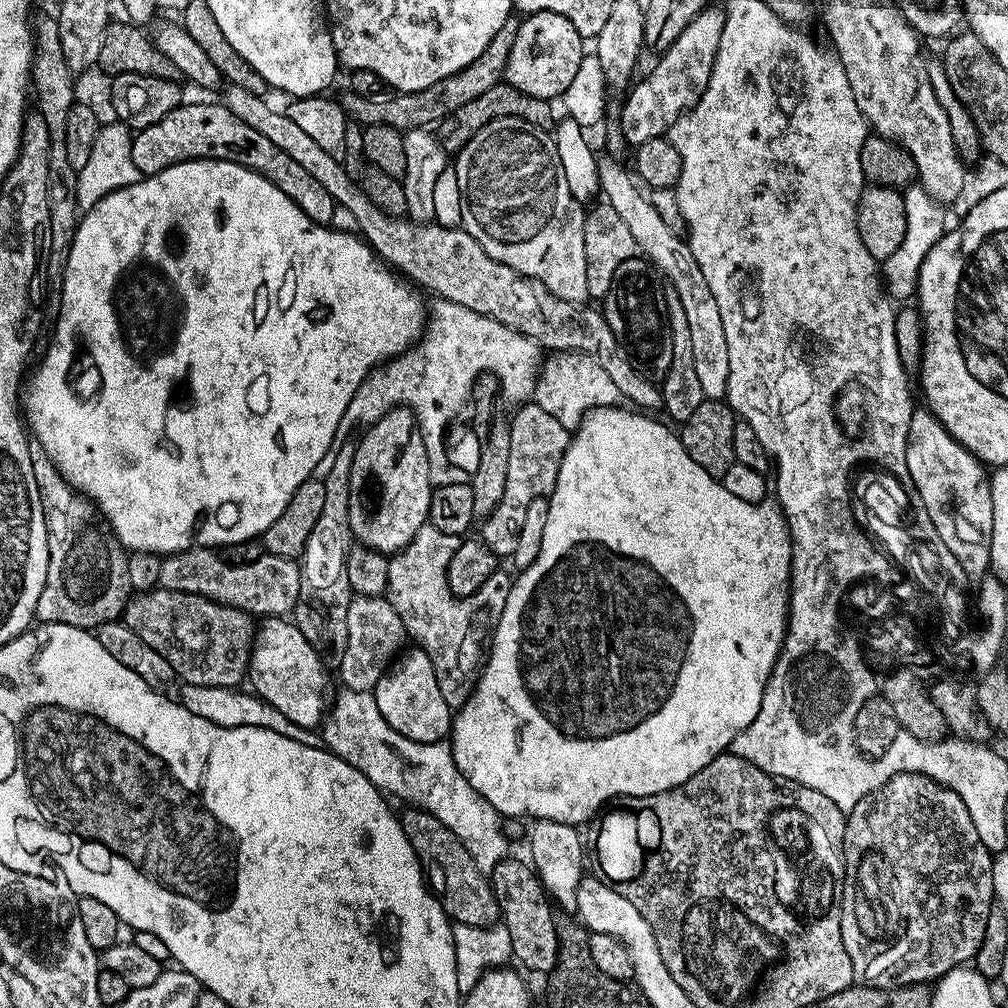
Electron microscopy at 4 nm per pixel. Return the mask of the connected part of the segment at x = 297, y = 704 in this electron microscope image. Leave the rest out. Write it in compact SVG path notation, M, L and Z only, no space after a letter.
M269 616L259 621L248 663L251 691L274 706L297 729L314 730L323 723L330 702L330 692L329 696L327 692L330 680L325 669L325 661L291 619Z

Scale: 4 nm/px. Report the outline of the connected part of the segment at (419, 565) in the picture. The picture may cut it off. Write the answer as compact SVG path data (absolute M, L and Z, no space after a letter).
M431 526L418 530L410 543L389 559L386 593L386 599L402 618L407 635L428 655L430 662L434 662L438 690L442 690L446 706L453 710L467 704L474 691L474 686L464 684L464 671L473 668L473 638L483 625L484 614L490 614L493 608L506 607L513 581L511 575L498 570L490 574L474 594L453 596L448 588L448 567L460 541L459 537L442 534L442 530Z

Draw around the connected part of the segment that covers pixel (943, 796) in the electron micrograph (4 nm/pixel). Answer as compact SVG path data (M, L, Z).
M900 772L897 776L891 776L889 780L878 790L874 790L866 798L862 798L862 802L858 802L858 806L854 806L854 810L847 813L846 823L844 826L844 892L840 896L840 925L842 926L842 942L846 946L846 954L850 954L850 966L852 967L852 978L857 985L865 988L901 988L907 984L928 984L935 982L940 977L945 976L952 968L959 968L967 965L969 962L975 961L979 947L982 946L983 935L986 933L987 918L990 916L991 908L994 905L994 882L992 881L992 861L993 853L989 852L982 841L979 840L978 832L974 828L973 819L966 808L962 798L948 788L946 785L939 784L938 781L931 780L918 773Z

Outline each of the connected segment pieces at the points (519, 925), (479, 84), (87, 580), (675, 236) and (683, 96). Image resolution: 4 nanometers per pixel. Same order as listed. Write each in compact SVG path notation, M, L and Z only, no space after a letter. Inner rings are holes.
M505 858L494 866L490 873L490 883L496 895L496 904L500 907L500 920L510 930L510 942L515 963L521 969L547 974L556 965L558 958L558 934L554 905L544 891L539 876L531 863Z
M508 19L502 26L502 30L498 30L498 34L494 34L490 46L486 46L486 50L482 50L482 54L478 58L474 58L474 62L470 62L470 66L466 66L458 74L450 74L450 78L442 78L442 82L434 82L434 86L426 86L426 90L396 92L390 98L362 98L358 93L348 90L345 91L344 97L339 97L338 103L344 109L345 117L361 126L370 124L394 126L399 132L405 133L412 128L428 128L429 126L439 125L441 120L444 120L450 114L454 114L454 110L462 110L462 106L466 106L466 102L474 102L474 98L486 94L486 90L490 90L490 86L499 84L504 80L506 62L510 58L510 46L514 46L514 34L518 34L519 25L519 19Z
M56 478L52 489L47 489L46 494L41 495L44 521L48 527L48 573L46 574L46 586L42 586L42 594L38 598L36 607L36 620L42 624L65 624L75 628L87 628L95 630L101 624L108 624L111 620L120 620L124 607L127 606L133 595L130 582L130 574L127 573L129 553L117 536L96 532L96 527L102 524L101 517L95 504L86 496L77 494L67 487L63 479ZM56 532L69 532L72 537L69 540L59 540Z
M612 154L599 157L600 191L611 208L618 210L622 222L630 226L630 234L634 234L637 249L649 261L654 262L666 280L668 275L667 283L671 291L678 294L682 310L686 310L686 326L690 326L694 367L698 373L704 399L724 400L726 378L730 376L730 357L726 351L726 330L722 330L722 314L718 314L718 302L714 302L714 294L710 294L710 286L706 286L706 278L702 278L702 270L698 270L698 262L694 262L694 254L688 249L685 237L670 226L666 226L662 218L658 218L658 210L654 210L651 199L645 193L644 196L640 193L641 185L637 177L629 169L628 173L626 169L620 168L616 160L619 159Z
M723 7L703 8L690 22L690 26L686 26L686 30L678 34L676 41L659 53L660 61L653 66L652 73L645 80L637 79L631 85L632 93L625 98L618 117L620 133L629 145L635 146L650 142L650 138L664 136L673 122L684 112L689 112L702 98L716 61L723 25Z

